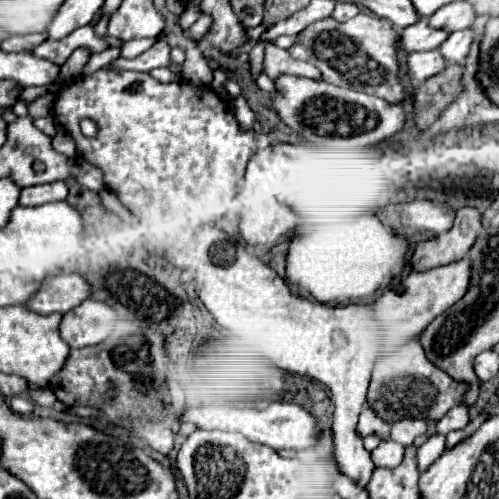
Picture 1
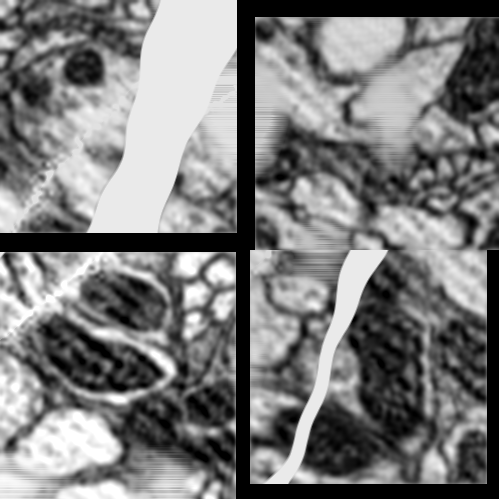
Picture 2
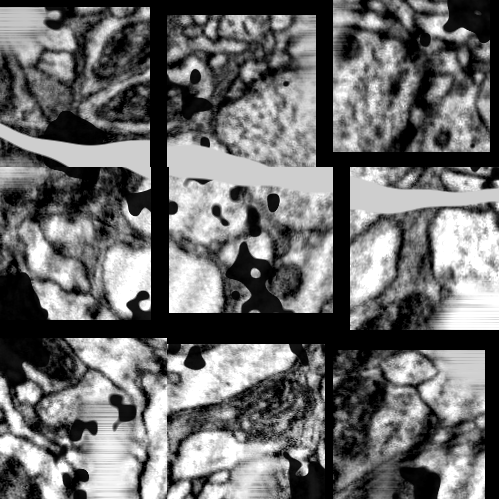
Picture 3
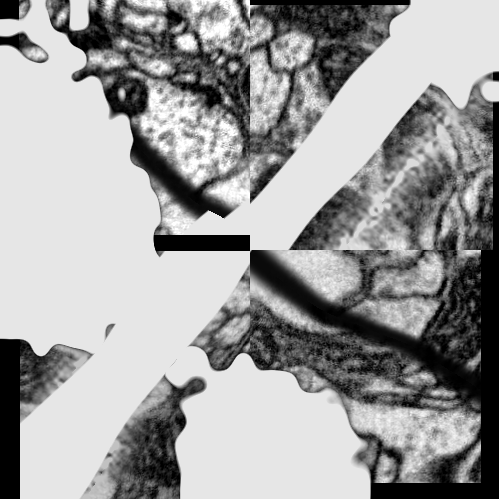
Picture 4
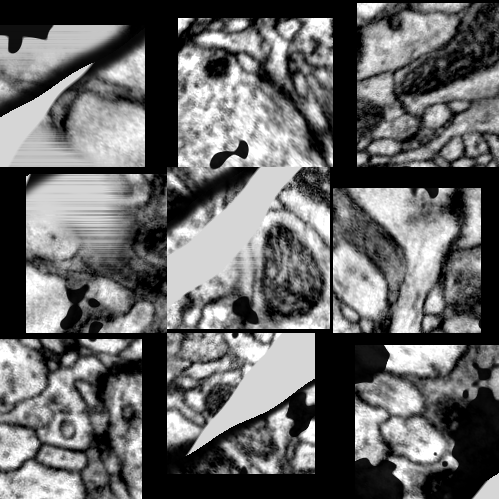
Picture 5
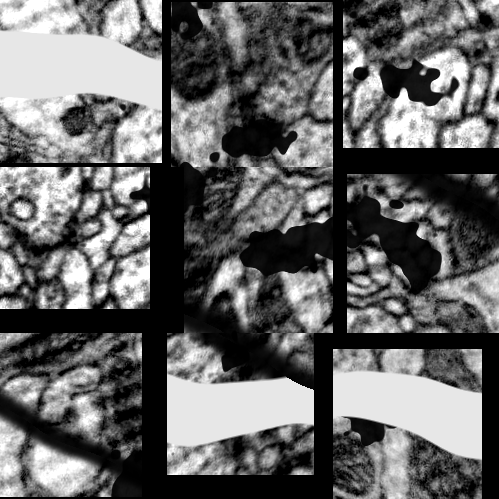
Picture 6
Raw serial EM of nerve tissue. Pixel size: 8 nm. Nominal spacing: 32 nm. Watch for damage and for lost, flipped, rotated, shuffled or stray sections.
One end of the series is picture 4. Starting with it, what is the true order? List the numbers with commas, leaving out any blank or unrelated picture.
4, 2, 3, 5, 1, 6

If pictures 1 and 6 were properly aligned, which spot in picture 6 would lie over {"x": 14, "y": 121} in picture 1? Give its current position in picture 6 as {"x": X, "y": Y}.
{"x": 22, "y": 290}

